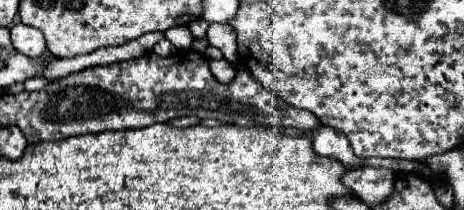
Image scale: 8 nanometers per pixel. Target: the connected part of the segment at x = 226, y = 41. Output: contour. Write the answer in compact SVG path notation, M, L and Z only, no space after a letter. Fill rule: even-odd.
M212 22L208 26L208 34L206 34L208 42L216 48L222 50L224 58L228 62L236 62L236 34L232 34L232 28L226 26L226 24L220 24L220 22Z

